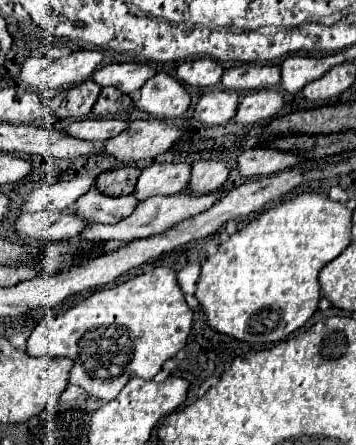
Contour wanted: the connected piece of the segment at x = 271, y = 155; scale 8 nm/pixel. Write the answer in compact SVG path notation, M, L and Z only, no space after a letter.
M252 148L238 156L236 168L244 178L256 178L256 176L278 174L298 162L302 162L302 158L290 152L278 152L270 148Z

